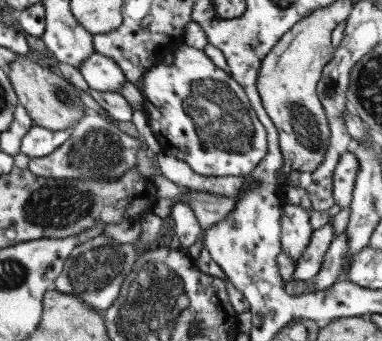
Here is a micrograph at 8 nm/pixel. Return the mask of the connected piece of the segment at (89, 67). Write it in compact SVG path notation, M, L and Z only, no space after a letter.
M95 52L77 66L77 71L81 73L89 89L119 93L127 82L123 71L114 60Z

